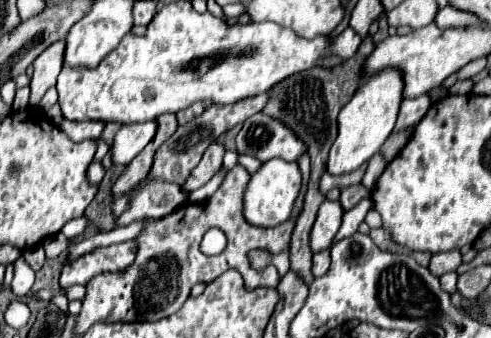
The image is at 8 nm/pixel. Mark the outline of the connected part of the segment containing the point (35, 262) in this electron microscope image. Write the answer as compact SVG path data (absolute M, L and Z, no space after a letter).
M41 244L27 248L22 253L25 261L31 265L31 268L37 272L41 267L43 266L43 263L45 262L46 256L44 248Z

